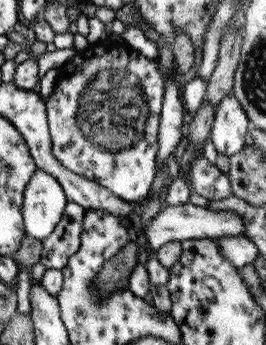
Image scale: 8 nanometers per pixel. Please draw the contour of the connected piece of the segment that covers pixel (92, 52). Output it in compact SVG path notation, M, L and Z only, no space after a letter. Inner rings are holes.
M110 38L103 40L97 40L80 50L76 55L67 61L63 67L57 69L57 81L52 94L46 98L46 115L48 118L48 129L52 141L52 152L59 160L64 168L71 170L77 175L86 177L89 181L98 183L101 187L108 189L111 193L114 193L117 197L127 202L144 202L149 195L149 189L153 183L156 163L156 153L158 150L158 131L160 127L160 116L162 112L162 101L164 100L164 85L161 72L162 68L155 59L153 61L145 58L141 53L135 49L130 48L124 41L123 44L120 41L115 41Z

